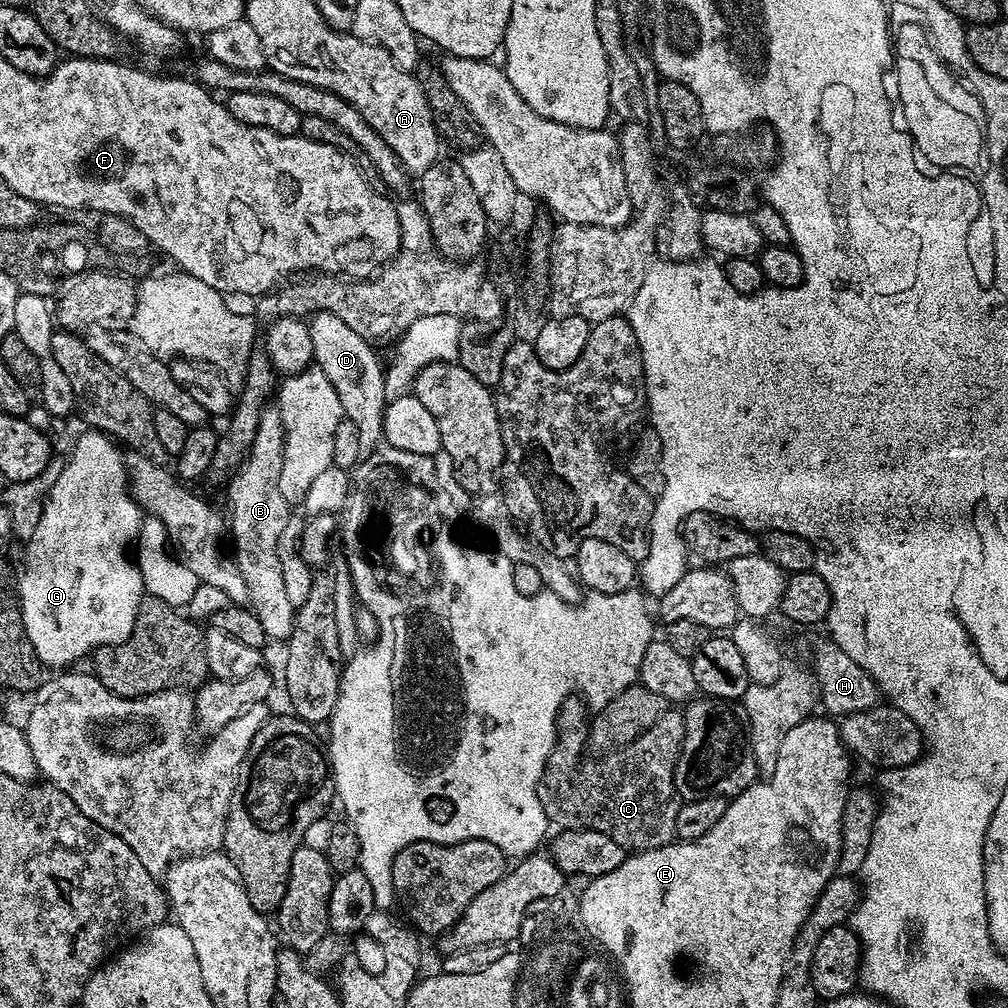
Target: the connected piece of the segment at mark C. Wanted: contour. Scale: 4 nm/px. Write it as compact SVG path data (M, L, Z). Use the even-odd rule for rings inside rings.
M575 699L565 700L556 716L556 745L538 786L540 805L548 821L560 830L585 828L598 830L598 834L610 834L610 838L626 850L645 852L673 843L682 803L674 786L674 766L682 750L683 711L670 710L662 714L650 730L625 748L613 751L607 757L608 764L603 764L600 758L584 760L590 724L586 716L584 720L585 705ZM655 736L672 749L652 748L651 739Z

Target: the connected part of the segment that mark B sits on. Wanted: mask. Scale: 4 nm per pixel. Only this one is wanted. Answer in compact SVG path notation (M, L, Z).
M268 406L260 413L260 421L258 422L258 434L254 434L254 442L248 448L248 454L244 457L243 464L240 465L238 471L231 477L232 485L228 488L228 500L232 503L232 516L230 515L230 544L234 549L234 556L236 552L236 560L234 560L234 566L242 574L242 582L244 583L244 590L246 593L247 607L252 609L253 614L258 618L258 622L262 622L262 630L265 637L269 641L280 640L280 642L287 641L289 634L292 633L292 627L294 626L294 618L296 617L297 605L292 604L294 599L293 593L290 591L288 583L284 581L284 566L282 563L282 551L280 552L280 535L288 528L288 508L290 508L290 502L282 494L282 486L280 485L280 479L282 478L282 460L284 458L284 422L280 417L280 409L276 406Z

